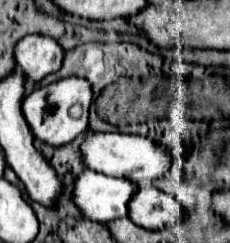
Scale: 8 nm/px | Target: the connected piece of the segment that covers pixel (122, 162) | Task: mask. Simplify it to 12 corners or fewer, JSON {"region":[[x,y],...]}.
{"region":[[86,132],[90,170],[152,182],[176,160],[132,134]]}

